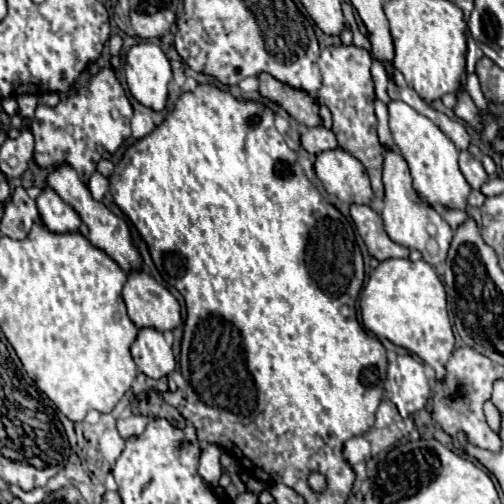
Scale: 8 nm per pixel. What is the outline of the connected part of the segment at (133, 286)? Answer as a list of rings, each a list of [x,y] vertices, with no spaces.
[[[146,272],[128,276],[122,296],[128,306],[128,316],[138,328],[172,332],[182,324],[178,300]]]

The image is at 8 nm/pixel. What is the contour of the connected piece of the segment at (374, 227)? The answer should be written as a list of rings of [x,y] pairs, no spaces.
[[[354,204],[350,208],[350,216],[362,236],[362,240],[368,246],[368,252],[376,260],[388,260],[388,258],[408,258],[410,250],[406,246],[400,246],[390,240],[390,236],[384,232],[384,224],[380,214],[376,214],[370,206],[358,206]]]

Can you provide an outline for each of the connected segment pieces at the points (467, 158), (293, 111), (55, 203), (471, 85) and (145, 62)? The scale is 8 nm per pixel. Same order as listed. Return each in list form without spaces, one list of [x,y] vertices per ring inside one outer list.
[[[468,150],[460,152],[460,160],[458,162],[460,162],[460,172],[464,174],[464,178],[468,180],[468,184],[472,188],[478,190],[488,180],[488,174],[482,168],[482,162],[476,160]]]
[[[260,74],[260,94],[276,104],[280,104],[298,124],[322,126],[318,102],[304,90],[292,88],[270,74]]]
[[[44,188],[36,198],[36,206],[44,226],[50,232],[74,232],[80,228],[82,220],[76,210],[66,204],[52,188]]]
[[[472,72],[472,74],[468,74],[468,78],[466,78],[466,90],[468,90],[468,94],[472,96],[472,100],[474,100],[474,104],[480,108],[480,110],[486,110],[486,106],[488,106],[488,100],[484,98],[484,94],[482,94],[480,80],[478,80],[478,76]]]
[[[142,40],[126,54],[124,66],[130,94],[152,110],[162,110],[168,98],[172,70],[166,54],[158,44]]]

